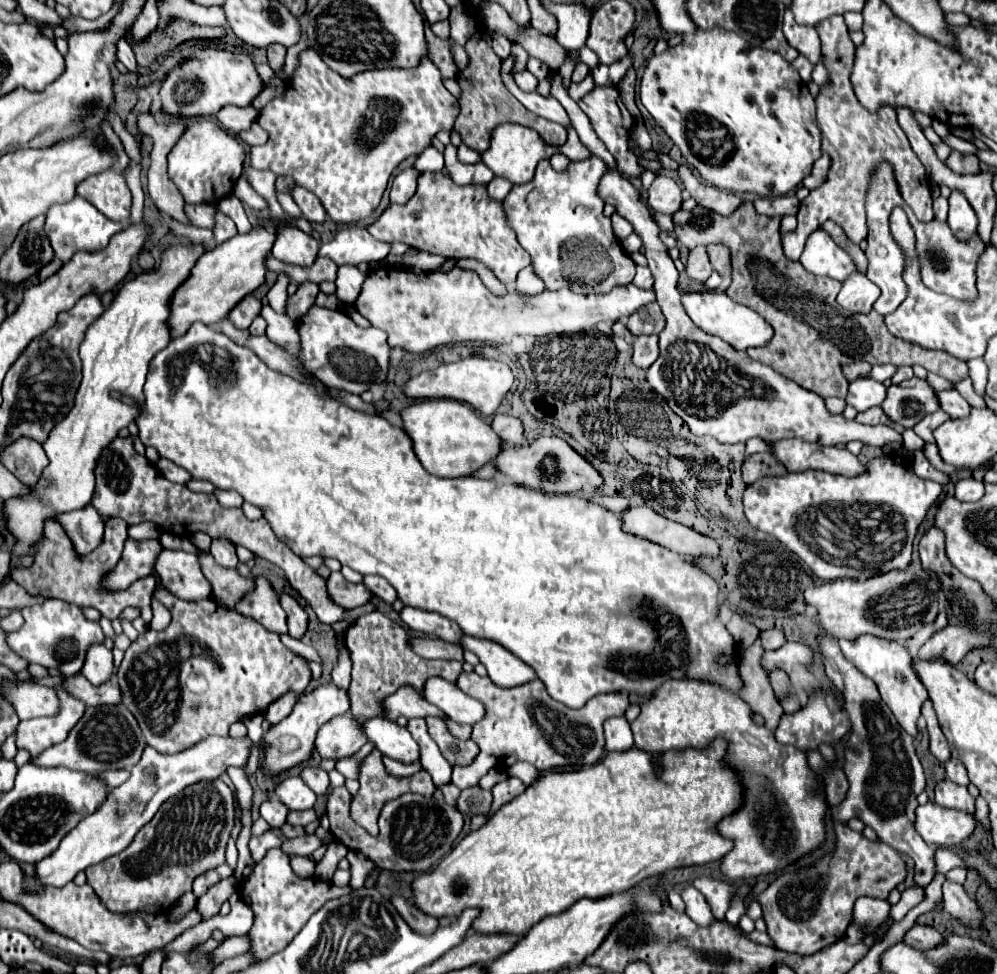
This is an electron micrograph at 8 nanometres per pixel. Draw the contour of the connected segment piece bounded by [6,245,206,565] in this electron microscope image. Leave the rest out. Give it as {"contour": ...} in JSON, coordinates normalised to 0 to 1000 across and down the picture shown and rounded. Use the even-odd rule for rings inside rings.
{"contour":[[[173,252],[162,260],[160,274],[144,278],[132,289],[124,291],[116,301],[112,313],[100,323],[100,330],[92,332],[84,352],[80,354],[82,369],[82,393],[76,403],[74,418],[68,428],[56,436],[46,455],[42,457],[50,477],[44,484],[44,494],[32,500],[32,508],[6,514],[6,541],[18,553],[12,566],[12,580],[28,580],[36,557],[40,555],[40,543],[44,543],[44,531],[56,531],[60,525],[82,523],[90,516],[94,506],[94,479],[104,457],[108,457],[120,440],[128,438],[142,416],[142,395],[146,391],[150,369],[171,352],[171,307],[175,299],[189,286],[199,264],[205,260],[205,252]],[[110,401],[122,401],[138,410],[138,416],[124,416],[110,408]]]}

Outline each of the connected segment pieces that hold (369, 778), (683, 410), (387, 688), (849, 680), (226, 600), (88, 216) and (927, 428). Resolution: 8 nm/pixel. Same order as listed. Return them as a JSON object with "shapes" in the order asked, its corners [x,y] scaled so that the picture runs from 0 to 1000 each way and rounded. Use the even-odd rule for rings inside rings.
{"shapes":[[[[371,773],[365,783],[363,783],[363,794],[361,794],[361,812],[359,816],[353,820],[353,839],[357,845],[365,847],[365,851],[369,851],[371,855],[379,855],[379,837],[381,837],[381,831],[385,826],[385,822],[391,822],[391,820],[397,820],[399,816],[405,816],[405,814],[421,814],[428,818],[432,818],[436,813],[437,808],[434,803],[430,802],[429,792],[419,792],[411,798],[393,798],[391,794],[387,794],[387,787],[383,783],[383,775],[381,773]]],[[[610,176],[606,180],[606,186],[602,186],[602,202],[618,213],[618,219],[629,225],[635,232],[635,237],[643,244],[646,253],[646,262],[650,268],[650,274],[656,282],[656,299],[660,305],[660,313],[664,315],[664,321],[668,325],[668,336],[662,342],[662,367],[650,377],[648,381],[648,393],[654,397],[654,401],[662,403],[672,420],[686,430],[686,434],[692,438],[692,443],[700,449],[704,447],[714,447],[722,455],[748,455],[754,449],[762,449],[766,453],[778,453],[778,451],[794,451],[802,449],[806,453],[814,453],[820,457],[843,457],[843,455],[853,455],[853,453],[865,453],[867,457],[877,457],[877,459],[887,459],[889,455],[895,453],[905,453],[905,447],[899,445],[891,436],[863,436],[859,432],[851,432],[845,426],[835,426],[830,424],[826,410],[814,401],[804,399],[800,393],[780,385],[774,381],[770,375],[764,375],[760,371],[754,371],[748,360],[740,360],[732,356],[728,350],[722,346],[710,344],[704,338],[700,338],[692,325],[688,323],[684,311],[682,311],[682,299],[678,297],[680,289],[680,278],[676,274],[676,268],[670,262],[668,252],[664,249],[661,240],[663,238],[660,231],[655,227],[648,209],[642,208],[640,196],[624,184],[620,178]],[[762,389],[762,399],[752,399],[754,391]]],[[[379,627],[363,631],[345,652],[347,664],[353,675],[353,701],[349,707],[353,720],[355,736],[381,736],[385,734],[383,722],[387,716],[395,714],[401,705],[411,703],[425,716],[425,701],[431,695],[443,695],[451,701],[457,701],[463,691],[463,679],[431,679],[413,668],[409,648],[385,633]]],[[[822,652],[820,664],[828,693],[835,703],[839,701],[841,709],[845,711],[847,730],[855,742],[855,751],[847,767],[847,794],[851,798],[853,810],[843,826],[832,829],[832,841],[849,845],[851,841],[861,839],[867,847],[875,849],[887,866],[917,882],[917,905],[923,911],[929,911],[939,898],[939,872],[929,868],[927,861],[923,861],[919,853],[915,853],[917,833],[921,829],[919,818],[929,808],[927,792],[917,771],[917,759],[907,753],[907,748],[903,748],[899,736],[895,736],[895,730],[881,714],[879,703],[845,672],[839,656]]],[[[201,568],[199,576],[203,580],[205,592],[211,597],[215,615],[225,623],[235,623],[235,619],[249,607],[253,607],[253,594],[239,590],[237,584],[221,584],[211,568]]],[[[78,200],[68,210],[54,210],[46,221],[48,243],[52,243],[52,254],[56,256],[56,264],[60,264],[62,268],[68,268],[76,258],[104,256],[108,252],[106,247],[124,233],[128,233],[128,229],[110,227],[92,208],[88,208],[84,202],[78,202]]],[[[939,422],[939,424],[933,424],[933,426],[929,426],[919,438],[917,438],[917,443],[919,443],[919,447],[923,447],[929,455],[937,455],[937,440],[941,438],[941,436],[945,436],[947,432],[951,432],[953,428],[947,424],[947,422]]]]}

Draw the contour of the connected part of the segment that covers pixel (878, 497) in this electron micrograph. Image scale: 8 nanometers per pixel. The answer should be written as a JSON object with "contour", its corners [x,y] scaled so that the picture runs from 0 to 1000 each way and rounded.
{"contour":[[[885,467],[881,473],[869,475],[869,486],[859,490],[835,488],[826,484],[788,486],[786,490],[766,490],[746,504],[748,533],[754,541],[778,551],[796,570],[800,570],[812,586],[826,597],[837,594],[871,594],[895,584],[909,584],[913,580],[915,555],[931,523],[945,506],[945,498],[919,490],[913,473],[903,467]]]}

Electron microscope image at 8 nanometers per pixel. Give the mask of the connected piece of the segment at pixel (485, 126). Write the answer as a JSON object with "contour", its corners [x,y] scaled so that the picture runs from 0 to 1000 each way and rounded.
{"contour":[[[479,32],[473,36],[473,40],[467,44],[467,54],[469,54],[469,69],[463,71],[457,79],[459,87],[463,91],[463,100],[461,100],[461,118],[457,120],[455,134],[461,137],[463,145],[469,151],[473,151],[479,157],[485,157],[491,151],[493,134],[502,126],[520,126],[520,128],[538,132],[552,149],[568,147],[568,132],[564,128],[536,118],[506,89],[506,85],[502,81],[504,63],[493,52],[493,40],[485,32]]]}

